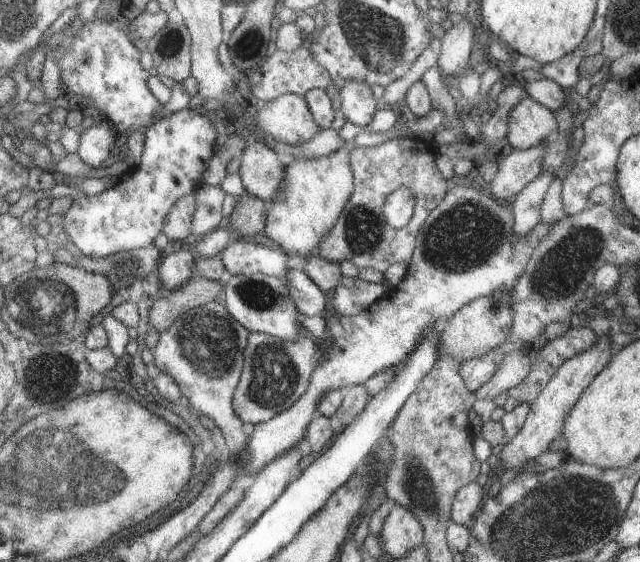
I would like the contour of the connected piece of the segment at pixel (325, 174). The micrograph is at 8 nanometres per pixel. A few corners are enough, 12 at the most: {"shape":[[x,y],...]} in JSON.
{"shape":[[349,142],[301,157],[268,211],[264,234],[306,259],[327,294],[341,262],[319,253],[356,191]]}

